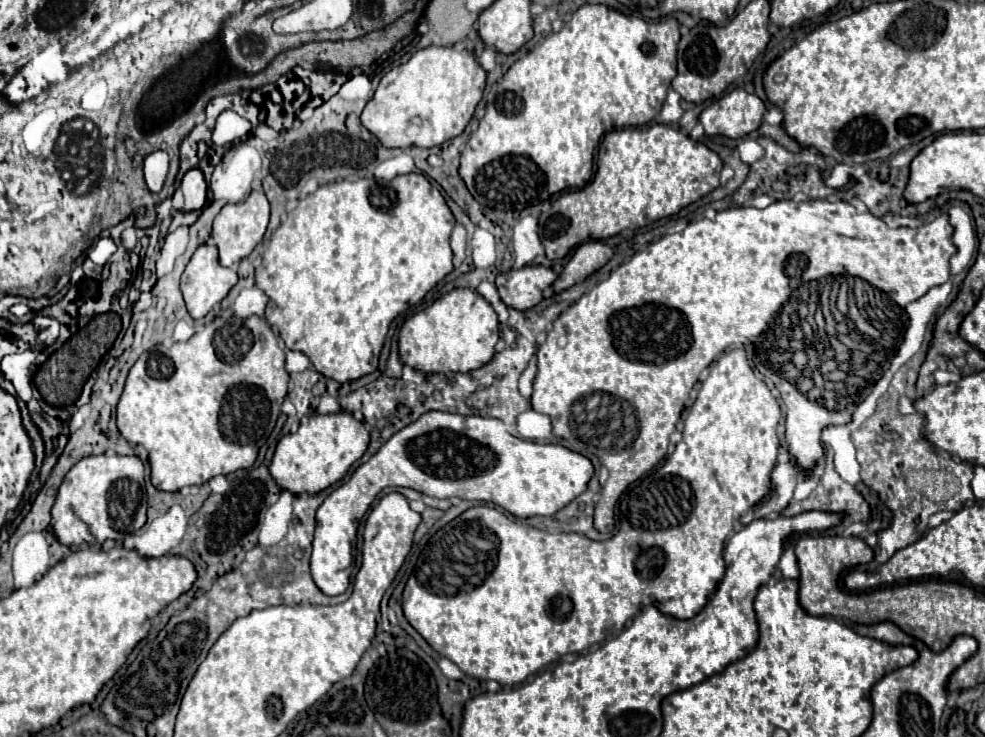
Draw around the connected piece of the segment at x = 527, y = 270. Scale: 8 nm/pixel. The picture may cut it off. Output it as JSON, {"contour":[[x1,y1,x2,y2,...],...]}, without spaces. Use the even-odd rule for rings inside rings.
{"contour":[[525,266,499,274,495,284,501,300,515,310,529,310,543,300,545,288,555,282,557,274,545,266]]}

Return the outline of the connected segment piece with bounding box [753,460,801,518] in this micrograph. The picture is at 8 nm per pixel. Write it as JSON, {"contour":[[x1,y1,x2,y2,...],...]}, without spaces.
{"contour":[[789,460,785,464,777,464,771,474,771,494,765,496,755,508,755,518,769,518,783,512,783,508,793,498,793,488,801,476,799,466,795,460]]}

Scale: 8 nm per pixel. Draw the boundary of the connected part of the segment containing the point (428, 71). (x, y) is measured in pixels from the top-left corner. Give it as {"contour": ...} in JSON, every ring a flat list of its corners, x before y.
{"contour":[[429,46,415,52,409,62,389,70,373,98,367,102,361,124,385,148,431,148,459,136,469,124,485,88,485,70,471,52]]}

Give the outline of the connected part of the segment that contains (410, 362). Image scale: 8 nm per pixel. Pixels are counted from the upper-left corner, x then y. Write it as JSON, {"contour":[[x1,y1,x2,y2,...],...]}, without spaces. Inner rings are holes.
{"contour":[[455,288,453,292,435,300,429,308,405,320,399,332,399,358,403,364,427,376,471,372,491,360,497,340,499,320,495,310,475,290]]}

